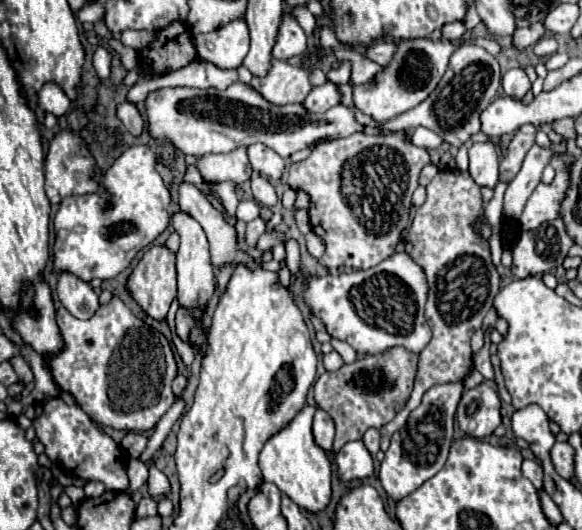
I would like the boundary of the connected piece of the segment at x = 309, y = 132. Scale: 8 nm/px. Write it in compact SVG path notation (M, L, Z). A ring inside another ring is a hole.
M236 82L222 92L216 88L160 88L148 94L146 114L152 136L158 140L168 140L188 156L232 152L234 148L262 142L276 150L282 158L288 158L296 150L312 148L314 144L326 140L346 138L364 130L352 108L344 104L320 114L308 112L304 104L276 106L262 100L262 94L254 92L254 88L242 82Z

